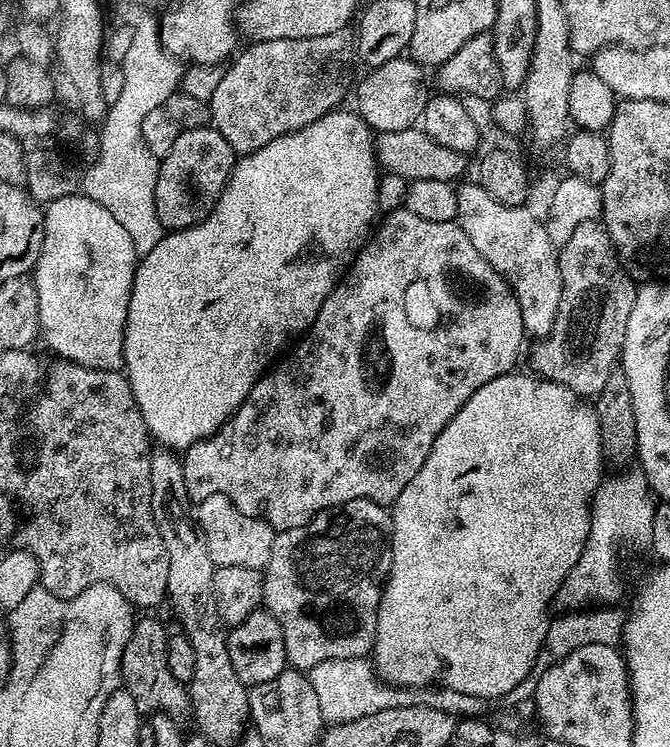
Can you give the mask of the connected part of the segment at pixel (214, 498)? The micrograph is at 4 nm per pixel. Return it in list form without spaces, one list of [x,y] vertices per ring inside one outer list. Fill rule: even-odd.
[[[210,494],[210,498],[199,501],[194,508],[194,519],[216,568],[246,566],[263,570],[268,567],[276,532],[265,520],[242,514],[242,510],[238,510],[238,506],[234,506],[234,502],[222,494]]]

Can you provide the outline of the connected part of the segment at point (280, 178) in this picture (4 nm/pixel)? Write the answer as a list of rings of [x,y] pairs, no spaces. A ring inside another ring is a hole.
[[[340,111],[328,112],[322,118],[310,122],[310,126],[302,130],[291,132],[282,138],[274,138],[274,142],[266,142],[266,146],[241,155],[208,217],[192,228],[169,231],[158,242],[158,246],[143,253],[142,259],[137,263],[124,327],[124,368],[130,386],[134,390],[138,410],[142,410],[148,435],[157,445],[168,450],[187,450],[192,444],[207,440],[209,436],[219,432],[224,423],[242,406],[242,402],[250,394],[253,386],[259,382],[260,377],[269,371],[270,365],[281,355],[280,347],[291,336],[299,337],[311,328],[322,302],[326,302],[329,294],[336,289],[346,266],[355,261],[360,249],[369,239],[373,231],[372,219],[378,216],[376,199],[381,178],[376,162],[374,132],[355,111]]]

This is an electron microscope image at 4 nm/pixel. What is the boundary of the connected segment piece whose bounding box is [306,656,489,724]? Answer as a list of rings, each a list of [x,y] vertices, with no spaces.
[[[362,656],[330,658],[330,662],[318,662],[318,666],[307,669],[306,675],[314,686],[314,694],[318,694],[318,706],[322,710],[325,721],[332,724],[345,724],[354,718],[366,718],[370,714],[378,714],[378,710],[390,710],[411,704],[430,704],[433,708],[457,718],[483,717],[484,711],[488,708],[489,697],[484,694],[459,692],[449,688],[409,690],[386,684],[380,679],[375,663]]]

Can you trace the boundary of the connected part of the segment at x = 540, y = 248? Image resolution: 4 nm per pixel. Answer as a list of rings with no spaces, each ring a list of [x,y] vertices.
[[[479,182],[463,184],[456,188],[456,220],[460,229],[470,242],[474,242],[474,250],[478,250],[478,254],[482,254],[482,258],[512,285],[512,291],[524,309],[525,333],[532,338],[548,336],[562,298],[562,274],[558,248],[550,240],[545,221],[523,204],[501,204]]]

